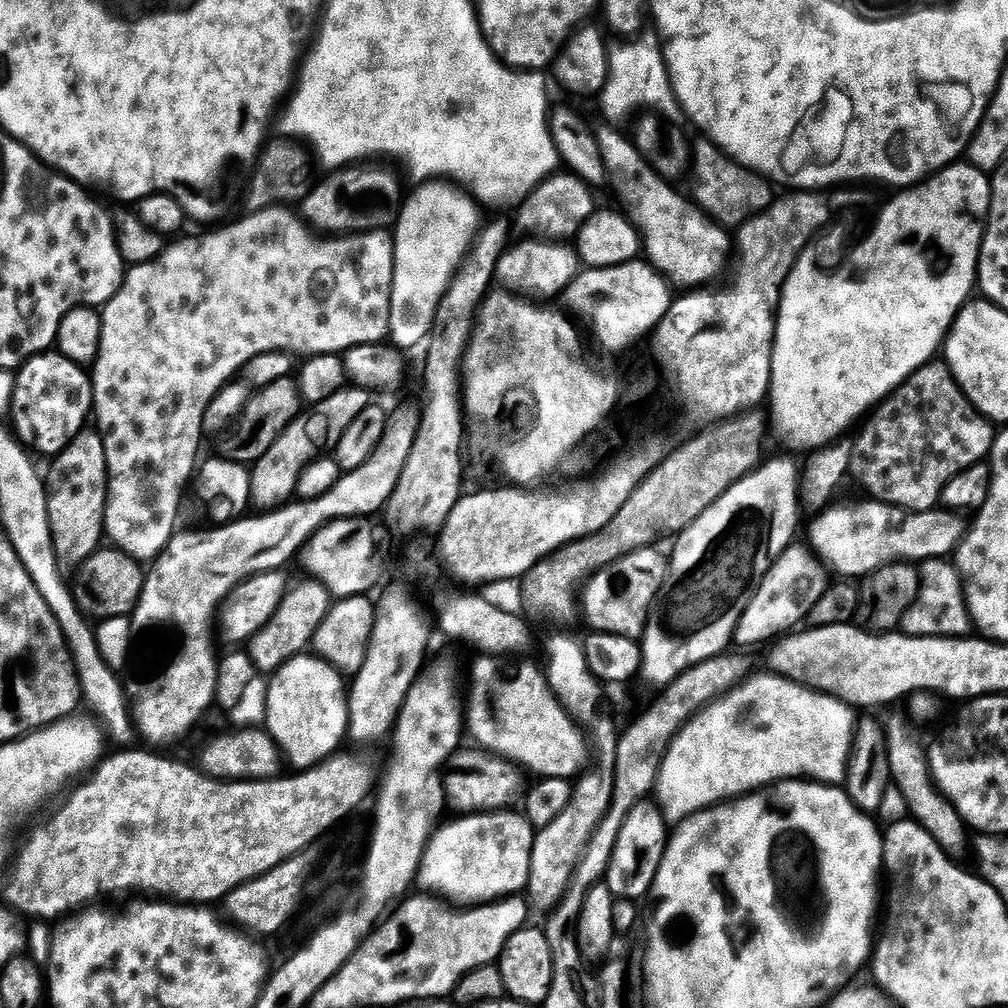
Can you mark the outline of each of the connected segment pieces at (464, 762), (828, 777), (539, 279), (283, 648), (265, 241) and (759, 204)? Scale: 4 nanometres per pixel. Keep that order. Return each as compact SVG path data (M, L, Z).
M480 750L464 751L457 751L450 760L451 766L453 765L460 772L452 772L444 780L444 796L456 814L495 814L507 809L508 803L520 791L521 793L525 791L525 773L512 761L485 754Z
M753 675L737 688L725 692L720 699L713 700L672 739L668 753L660 764L654 789L655 803L669 825L678 826L686 817L704 808L735 800L786 780L807 779L838 786L847 779L856 721L853 709L832 696L782 679L781 676L763 675Z
M528 238L525 244L513 243L496 264L495 283L503 291L520 298L531 298L536 302L546 302L551 296L559 297L567 292L569 284L580 275L582 265L575 247L564 242L543 242L538 238Z
M293 583L284 593L282 602L270 622L266 622L266 626L262 626L262 630L258 630L258 634L247 642L246 653L252 659L257 673L275 674L286 662L309 651L314 634L318 626L322 626L322 618L326 618L334 600L320 584L307 583Z
M288 206L264 208L259 212L245 215L245 220L240 220L237 224L225 223L220 226L225 228L217 227L212 230L217 232L212 232L209 236L192 236L189 240L180 238L169 243L156 260L129 267L118 294L114 294L109 304L103 305L102 342L100 353L94 361L96 373L93 371L90 379L94 420L100 423L98 431L104 438L108 467L108 501L104 511L104 531L107 539L115 547L125 552L127 556L133 556L135 560L155 561L177 531L176 519L180 516L180 499L184 496L184 487L187 484L189 487L190 481L198 472L196 455L200 452L200 439L205 439L206 436L204 415L212 399L235 377L232 376L235 372L237 375L251 359L266 352L283 352L296 358L298 356L299 358L331 356L345 354L363 344L379 344L389 335L392 283L394 282L394 250L398 246L395 239L387 231L377 230L332 234L322 238L326 240L319 240L315 236L317 233L297 213L296 217L291 210L293 209Z
M701 141L694 150L696 188L693 197L703 211L722 226L738 228L772 205L776 194L769 181L730 159L711 141Z

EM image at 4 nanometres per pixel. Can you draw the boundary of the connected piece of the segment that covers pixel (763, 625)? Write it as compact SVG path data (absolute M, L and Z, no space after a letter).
M793 546L786 549L766 574L766 578L760 583L760 589L756 591L756 597L752 599L750 606L746 606L746 614L742 614L738 622L734 637L737 645L760 644L763 640L775 641L807 621L808 611L830 587L830 579L828 580L829 573L825 565L807 547L804 548Z

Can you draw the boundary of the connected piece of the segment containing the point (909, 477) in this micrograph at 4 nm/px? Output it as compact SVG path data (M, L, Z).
M944 362L920 367L901 388L896 389L871 413L864 426L852 446L851 479L856 479L868 491L867 495L871 499L890 504L905 513L933 511L940 504L940 495L946 490L950 478L989 459L994 439L993 421L983 416L968 401L968 395L957 382L956 375Z

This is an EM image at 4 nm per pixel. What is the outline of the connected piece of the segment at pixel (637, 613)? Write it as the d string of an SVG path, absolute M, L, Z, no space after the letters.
M655 547L639 548L636 552L608 564L595 573L582 588L582 616L596 632L608 632L612 636L629 636L639 641L648 624L652 604L661 595L668 579L669 561Z

